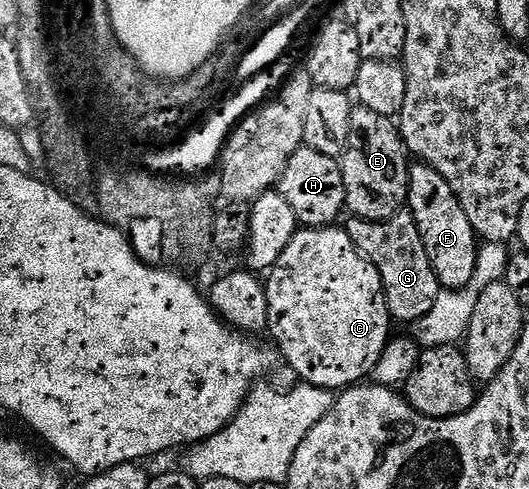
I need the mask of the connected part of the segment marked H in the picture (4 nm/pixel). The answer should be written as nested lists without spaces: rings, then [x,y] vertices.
[[[301,147],[289,158],[283,175],[279,177],[278,191],[293,206],[293,214],[308,228],[321,228],[336,223],[339,211],[344,211],[347,203],[345,178],[340,161],[334,156],[326,156],[309,147]]]

